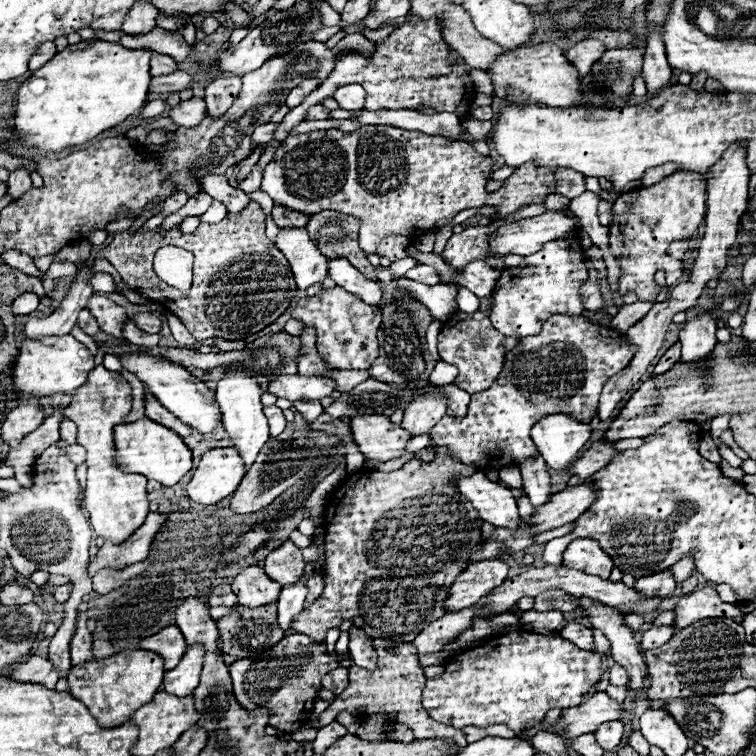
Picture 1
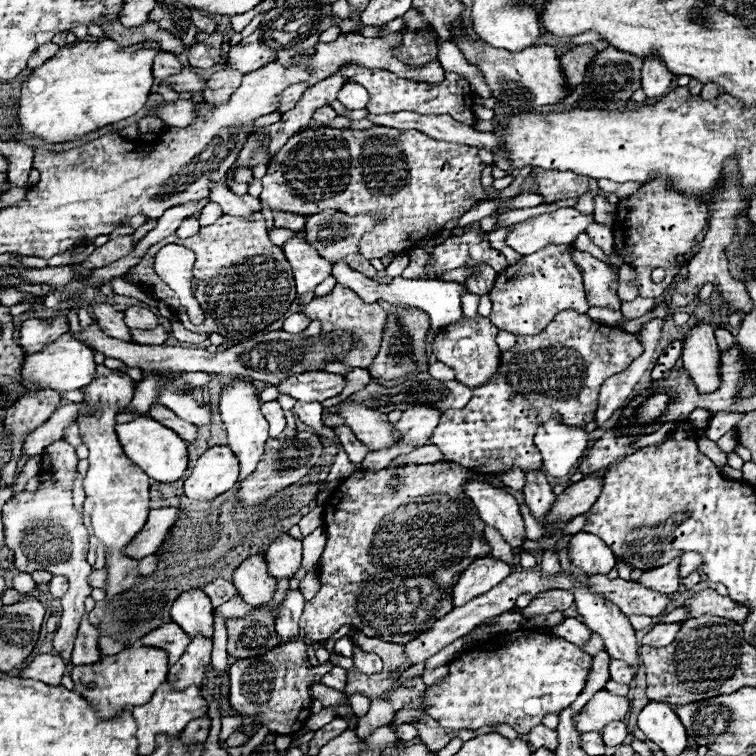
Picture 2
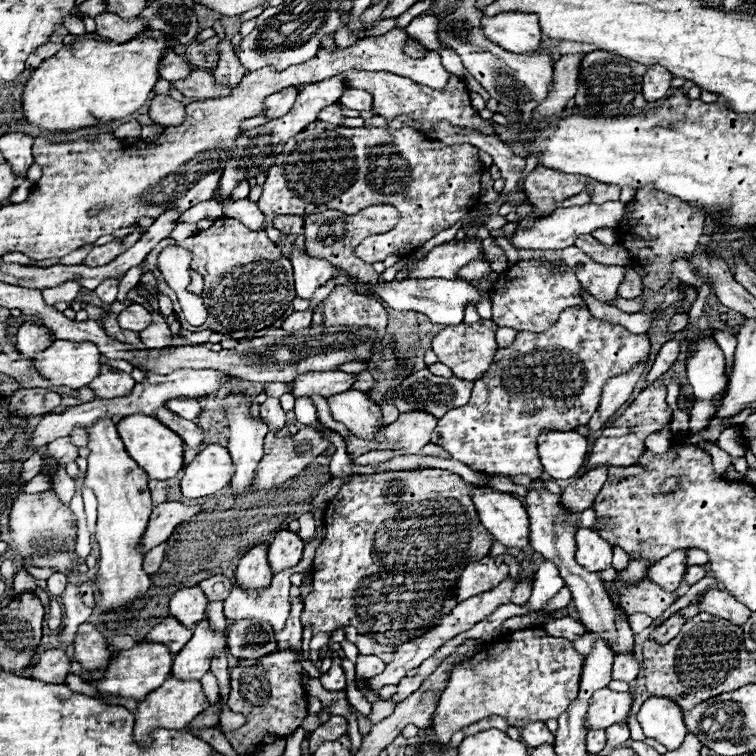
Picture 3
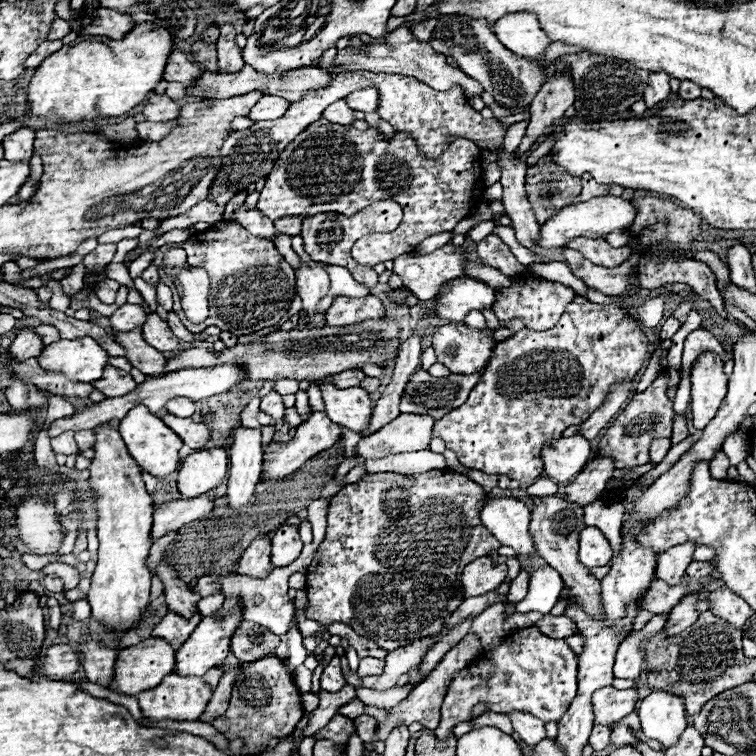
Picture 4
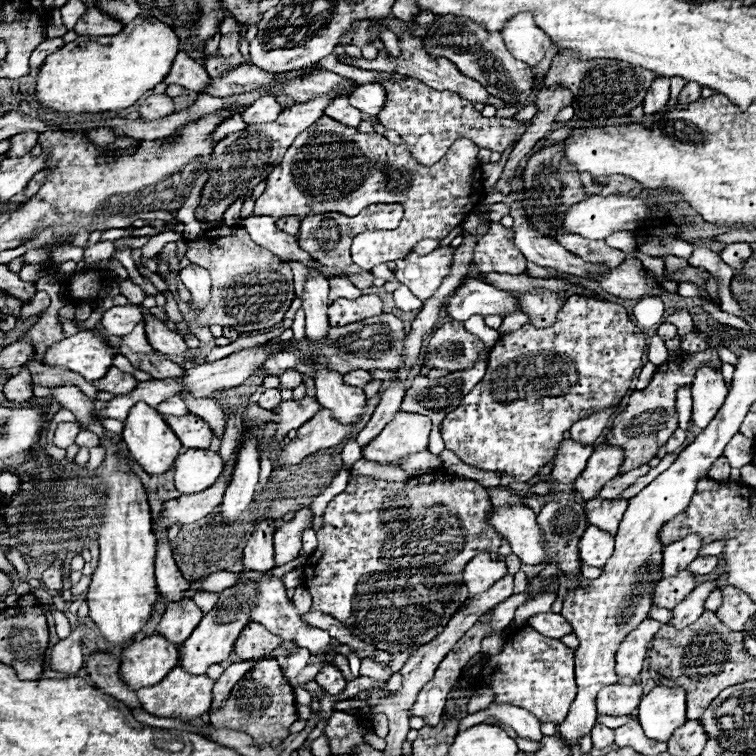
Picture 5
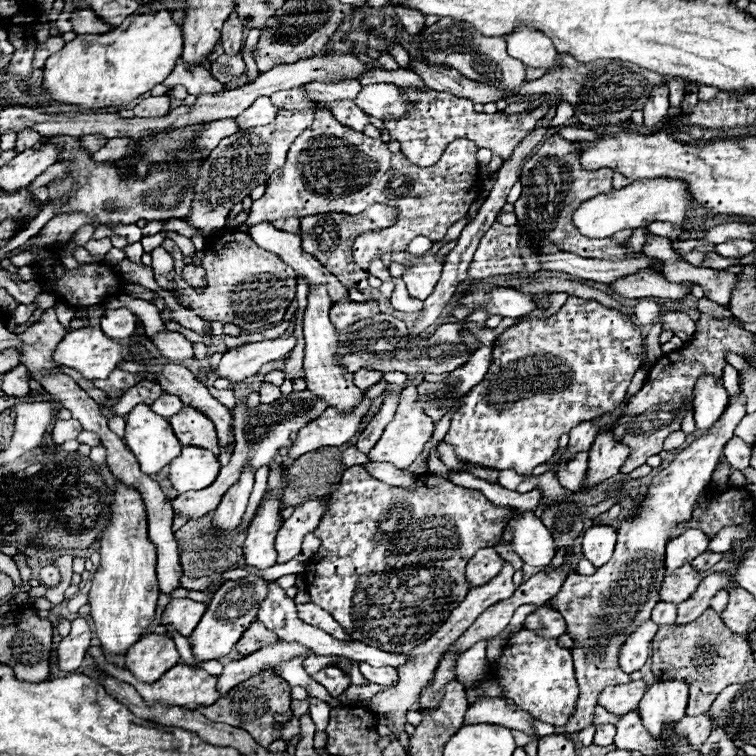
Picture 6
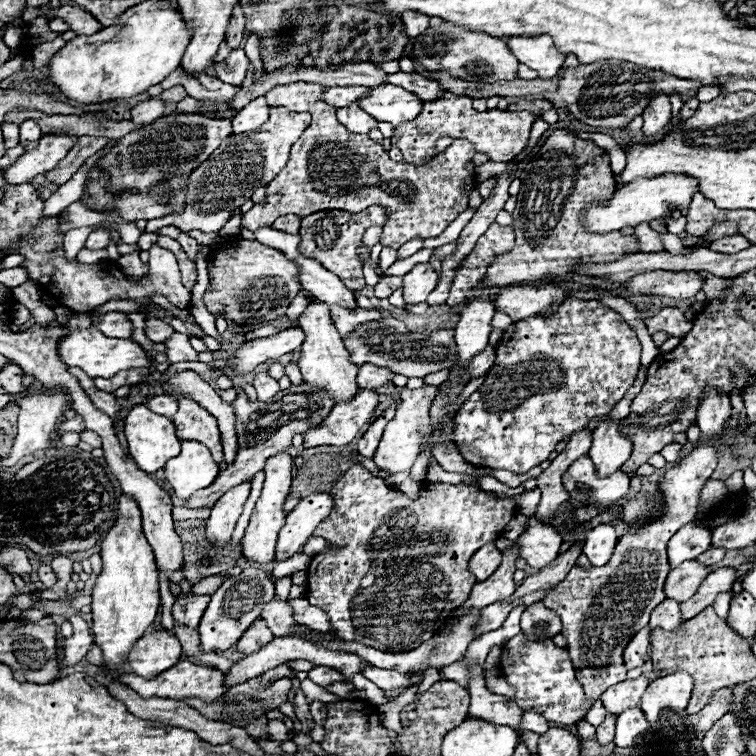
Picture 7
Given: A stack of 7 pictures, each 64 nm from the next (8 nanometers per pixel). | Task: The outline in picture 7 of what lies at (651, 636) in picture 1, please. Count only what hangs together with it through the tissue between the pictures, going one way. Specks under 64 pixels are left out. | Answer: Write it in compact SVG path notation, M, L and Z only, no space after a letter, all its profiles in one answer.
M718 568L718 570L710 572L706 576L706 580L700 584L698 592L690 600L680 604L682 620L690 620L692 616L702 612L704 608L712 606L720 592L730 592L732 590L734 580L736 580L736 570L732 570L732 568Z

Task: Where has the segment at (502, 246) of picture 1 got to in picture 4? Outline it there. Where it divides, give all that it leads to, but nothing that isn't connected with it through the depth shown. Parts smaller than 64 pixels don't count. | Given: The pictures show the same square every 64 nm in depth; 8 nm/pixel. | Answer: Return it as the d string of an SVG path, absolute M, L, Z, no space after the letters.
M612 196L592 198L582 204L564 206L558 214L554 214L546 224L540 226L540 236L536 238L536 244L542 248L564 248L572 238L576 236L588 236L588 238L600 238L604 234L610 234L612 230L624 230L628 224L632 224L636 216L636 210L632 202Z

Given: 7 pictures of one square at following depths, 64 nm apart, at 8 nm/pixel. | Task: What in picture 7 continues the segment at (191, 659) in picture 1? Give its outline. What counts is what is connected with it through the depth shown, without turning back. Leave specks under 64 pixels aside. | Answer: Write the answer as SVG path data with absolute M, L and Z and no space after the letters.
M246 568L240 576L226 580L214 594L212 600L200 620L198 636L202 652L224 652L234 646L242 634L252 626L252 622L260 616L262 606L272 600L274 582L258 568Z

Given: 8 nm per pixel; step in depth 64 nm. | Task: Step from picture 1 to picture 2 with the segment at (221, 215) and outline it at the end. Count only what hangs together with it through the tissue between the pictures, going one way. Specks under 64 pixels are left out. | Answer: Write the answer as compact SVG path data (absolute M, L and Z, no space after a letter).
M209 202L201 212L199 217L200 226L208 226L214 224L221 216L223 211L221 207L214 202Z

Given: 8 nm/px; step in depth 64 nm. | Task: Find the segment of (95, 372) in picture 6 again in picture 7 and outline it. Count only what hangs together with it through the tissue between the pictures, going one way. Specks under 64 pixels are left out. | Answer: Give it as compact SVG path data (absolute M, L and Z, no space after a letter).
M96 328L88 330L76 330L62 338L58 344L58 358L66 366L78 366L82 368L90 378L110 378L120 370L128 368L150 368L150 360L146 352L140 348L134 340L120 340L120 338L108 338Z

